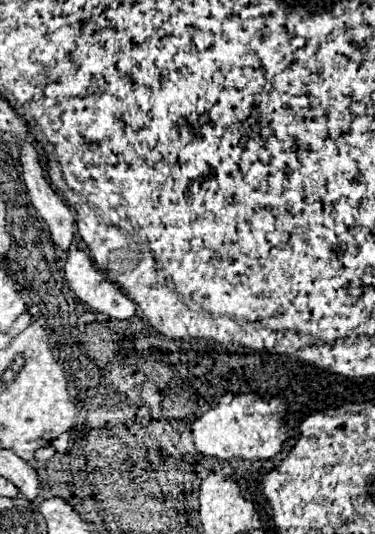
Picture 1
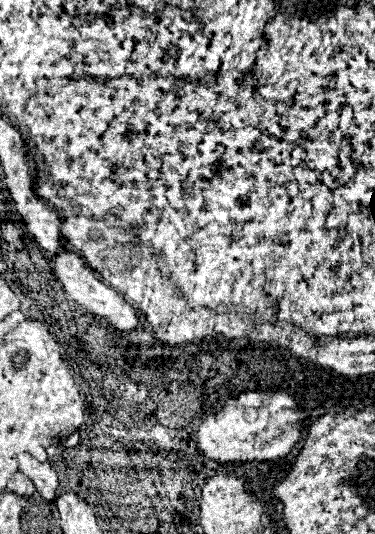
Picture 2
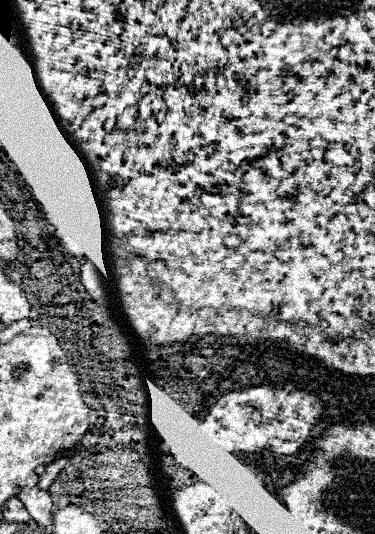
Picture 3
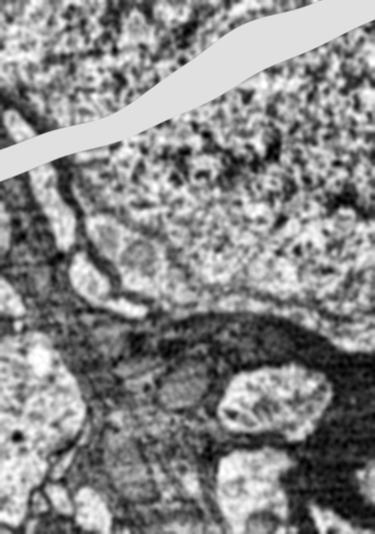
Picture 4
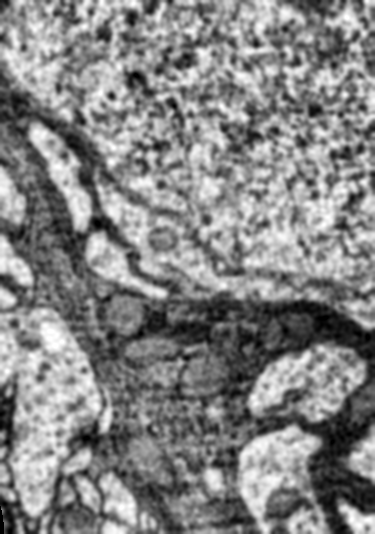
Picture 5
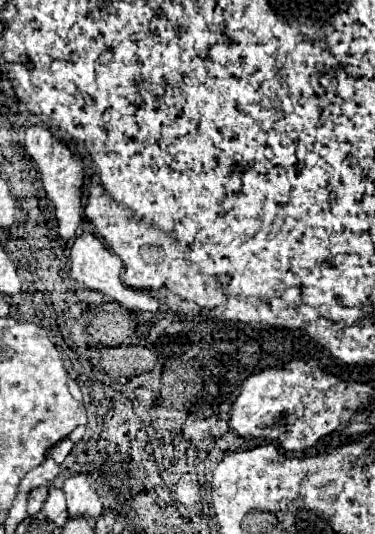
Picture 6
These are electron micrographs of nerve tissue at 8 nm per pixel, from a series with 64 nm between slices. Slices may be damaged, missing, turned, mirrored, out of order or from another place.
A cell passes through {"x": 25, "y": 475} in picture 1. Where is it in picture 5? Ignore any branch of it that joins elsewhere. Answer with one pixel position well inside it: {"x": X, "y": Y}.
{"x": 89, "y": 496}

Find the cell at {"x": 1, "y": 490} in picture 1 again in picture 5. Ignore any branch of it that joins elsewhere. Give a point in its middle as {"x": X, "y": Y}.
{"x": 66, "y": 495}

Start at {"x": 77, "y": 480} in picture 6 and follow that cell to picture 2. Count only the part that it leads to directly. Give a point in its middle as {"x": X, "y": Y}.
{"x": 78, "y": 521}

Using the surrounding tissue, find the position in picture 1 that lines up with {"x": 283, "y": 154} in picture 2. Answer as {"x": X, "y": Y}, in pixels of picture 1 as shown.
{"x": 279, "y": 159}

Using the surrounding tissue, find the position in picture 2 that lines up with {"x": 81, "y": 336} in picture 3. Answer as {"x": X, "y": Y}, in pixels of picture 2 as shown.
{"x": 70, "y": 331}

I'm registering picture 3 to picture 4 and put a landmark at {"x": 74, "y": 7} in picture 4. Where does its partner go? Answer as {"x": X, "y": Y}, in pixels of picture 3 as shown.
{"x": 109, "y": 23}

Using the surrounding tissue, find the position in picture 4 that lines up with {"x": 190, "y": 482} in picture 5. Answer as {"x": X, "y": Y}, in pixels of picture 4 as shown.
{"x": 166, "y": 486}

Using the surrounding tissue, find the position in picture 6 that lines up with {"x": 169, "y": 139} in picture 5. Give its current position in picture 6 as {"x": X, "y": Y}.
{"x": 160, "y": 160}

